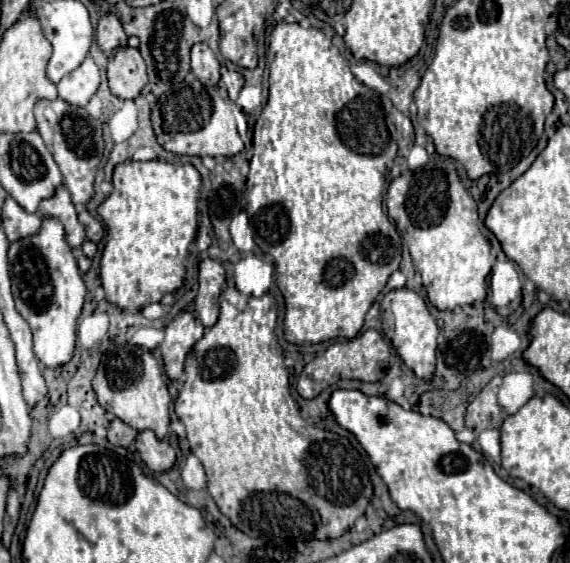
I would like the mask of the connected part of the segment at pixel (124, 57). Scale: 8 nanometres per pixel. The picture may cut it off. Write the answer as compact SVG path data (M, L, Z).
M117 48L109 52L109 66L107 66L107 78L109 88L119 98L137 98L143 86L147 84L147 72L145 62L137 48Z

